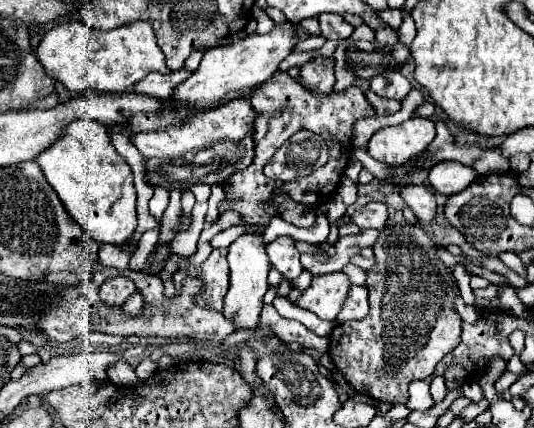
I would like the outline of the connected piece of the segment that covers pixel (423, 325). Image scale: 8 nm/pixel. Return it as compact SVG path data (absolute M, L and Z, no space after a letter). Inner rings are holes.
M391 211L391 213L389 213L389 219L387 219L385 227L379 231L379 237L377 237L377 241L375 241L375 245L373 245L373 251L375 251L375 265L367 271L367 283L365 283L367 289L369 289L369 315L367 315L363 321L349 321L349 323L337 325L337 327L333 329L333 333L331 333L331 337L329 337L329 339L331 339L329 355L335 359L335 365L337 365L337 369L343 373L343 377L345 377L359 393L369 395L369 397L373 397L375 401L405 403L407 397L409 397L409 391L407 391L409 383L411 383L413 379L425 379L425 377L429 377L429 375L435 371L435 365L437 365L447 353L451 353L451 351L459 345L459 341L461 341L461 323L463 323L463 321L461 321L461 315L459 315L457 309L455 309L455 289L457 289L457 281L455 281L455 277L451 275L451 269L449 269L449 275L447 275L447 265L437 257L437 253L435 253L435 243L433 243L433 239L429 237L429 233L427 233L425 229L421 229L419 225L407 223L399 211Z

